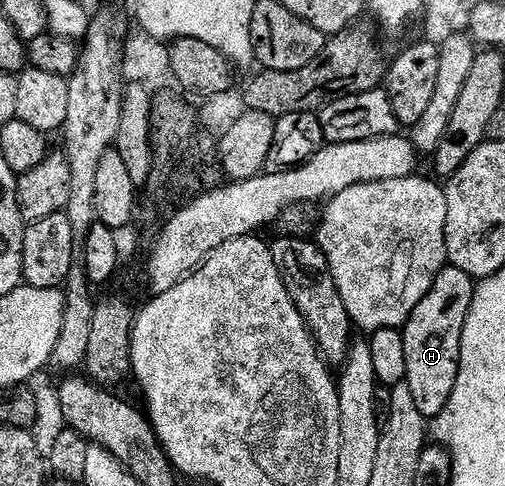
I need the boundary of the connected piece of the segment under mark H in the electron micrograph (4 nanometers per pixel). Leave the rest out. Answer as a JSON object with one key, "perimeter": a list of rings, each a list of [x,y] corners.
{"perimeter":[[[447,266],[437,275],[423,302],[415,306],[403,329],[406,344],[404,383],[411,386],[415,406],[419,409],[419,414],[426,418],[437,416],[443,410],[443,406],[447,406],[451,390],[455,390],[463,326],[471,310],[474,287],[474,277],[468,276],[463,270]]]}

